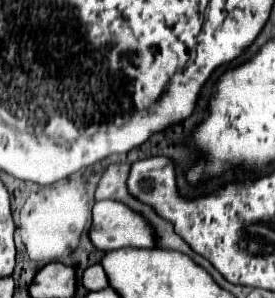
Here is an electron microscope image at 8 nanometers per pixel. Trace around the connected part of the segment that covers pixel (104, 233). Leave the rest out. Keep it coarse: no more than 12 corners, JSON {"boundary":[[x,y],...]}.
{"boundary":[[97,201],[89,229],[101,251],[153,247],[153,229],[119,201]]}

